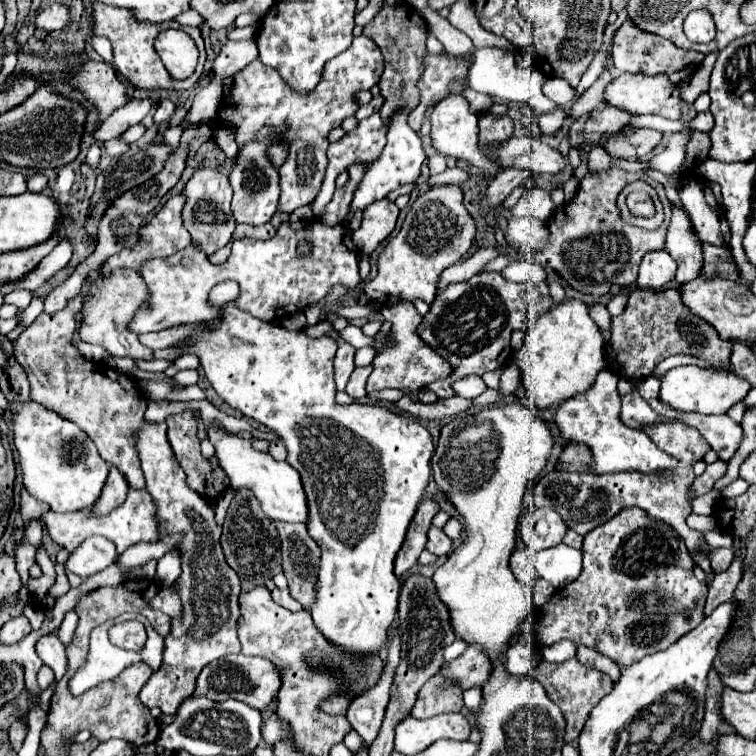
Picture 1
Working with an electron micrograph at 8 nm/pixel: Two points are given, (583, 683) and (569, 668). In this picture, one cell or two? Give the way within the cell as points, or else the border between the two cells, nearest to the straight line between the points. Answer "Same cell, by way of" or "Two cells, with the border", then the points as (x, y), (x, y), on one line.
Same cell, by way of (579, 673)

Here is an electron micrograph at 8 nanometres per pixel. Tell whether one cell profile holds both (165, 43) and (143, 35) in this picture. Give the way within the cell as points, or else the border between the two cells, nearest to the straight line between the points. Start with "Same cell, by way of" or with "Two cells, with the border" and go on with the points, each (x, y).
Two cells, with the border (166, 27), (163, 32), (157, 35), (154, 47), (171, 77), (183, 80), (191, 76), (197, 68), (199, 52), (192, 37), (178, 27)

